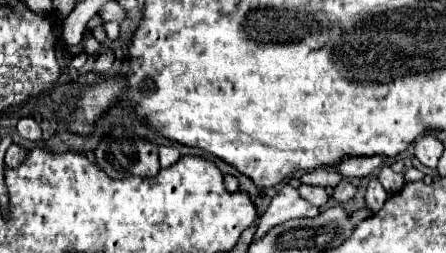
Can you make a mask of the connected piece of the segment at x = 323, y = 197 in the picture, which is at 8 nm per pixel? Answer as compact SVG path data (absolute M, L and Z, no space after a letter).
M302 184L298 188L298 192L302 194L302 198L306 198L310 204L314 204L318 208L326 208L326 204L330 200L330 196L326 194L326 190L318 188L318 186L306 186L306 184Z

